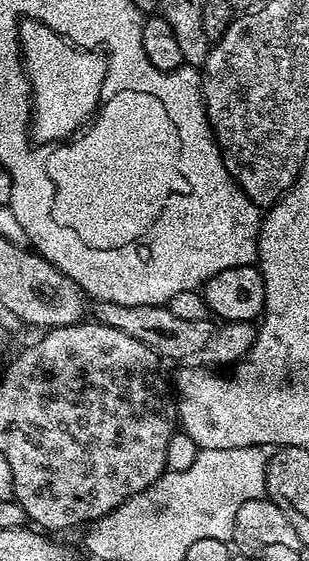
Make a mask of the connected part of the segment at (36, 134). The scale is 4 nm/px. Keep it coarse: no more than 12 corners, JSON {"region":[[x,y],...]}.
{"region":[[20,21],[30,138],[75,136],[100,106],[107,58]]}

